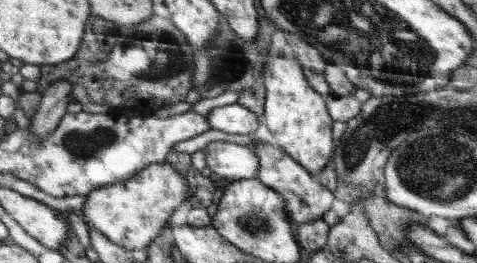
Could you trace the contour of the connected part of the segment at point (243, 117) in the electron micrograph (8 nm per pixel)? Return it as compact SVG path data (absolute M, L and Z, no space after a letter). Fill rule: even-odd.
M229 104L215 108L206 116L209 130L219 130L227 134L255 133L258 128L257 115L239 104Z

